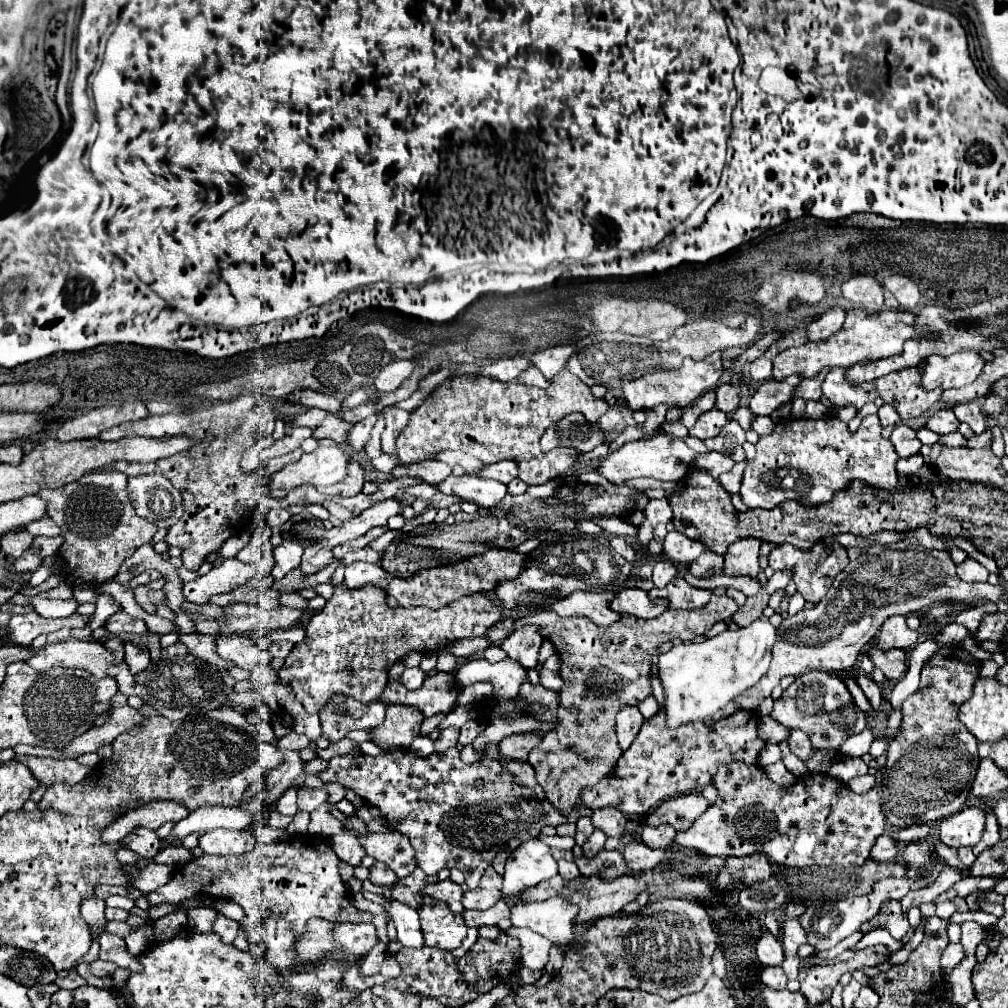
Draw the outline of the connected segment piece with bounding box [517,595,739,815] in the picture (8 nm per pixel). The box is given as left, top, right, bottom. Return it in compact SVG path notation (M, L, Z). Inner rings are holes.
M713 595L711 601L701 609L667 609L665 615L655 619L637 619L633 615L623 615L619 621L607 627L595 625L587 617L559 617L553 611L535 611L517 621L517 625L533 625L545 639L549 639L559 657L559 675L565 679L559 691L561 705L557 709L557 737L561 747L557 757L545 757L539 761L539 751L529 753L529 763L535 767L537 781L549 793L553 787L561 793L561 801L555 803L557 811L567 815L571 805L581 799L581 791L597 785L623 755L617 735L615 735L615 715L625 703L639 705L647 695L651 695L649 663L657 655L659 643L663 641L691 641L703 635L717 621L729 619L739 605L727 595ZM577 757L591 759L591 763L579 763Z

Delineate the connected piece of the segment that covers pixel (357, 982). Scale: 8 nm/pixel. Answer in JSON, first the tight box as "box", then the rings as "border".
{"box":[343,965,381,991],"border":[[[351,965],[345,975],[343,975],[343,985],[349,987],[349,989],[357,989],[357,991],[363,991],[367,987],[373,987],[375,983],[381,983],[379,977],[361,977],[357,973],[357,965]]]}

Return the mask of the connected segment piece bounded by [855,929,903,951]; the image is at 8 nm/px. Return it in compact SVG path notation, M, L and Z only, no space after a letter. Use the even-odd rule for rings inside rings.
M875 929L875 931L865 933L865 935L863 935L863 939L857 943L857 947L855 947L855 949L869 947L869 945L879 945L879 943L887 945L891 951L897 951L897 949L901 949L901 945L903 945L903 941L893 939L889 931L885 931L885 929Z

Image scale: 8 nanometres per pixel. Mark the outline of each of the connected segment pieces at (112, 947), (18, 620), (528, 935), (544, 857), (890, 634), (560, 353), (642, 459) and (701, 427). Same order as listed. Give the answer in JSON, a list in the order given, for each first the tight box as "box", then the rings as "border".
[{"box":[99,931,141,973],"border":[[[105,931],[105,933],[101,933],[99,943],[101,943],[101,955],[99,955],[99,959],[111,961],[111,963],[115,963],[119,967],[125,967],[131,973],[141,971],[141,963],[127,953],[125,941],[119,935],[113,935],[113,933]]]},{"box":[5,611,89,647],"border":[[[31,611],[27,615],[19,615],[19,617],[13,617],[9,621],[5,641],[11,645],[29,647],[31,641],[41,633],[51,633],[51,631],[57,631],[61,627],[81,629],[87,625],[87,621],[89,621],[89,617],[81,617],[77,613],[73,613],[67,619],[45,619],[45,617],[39,617],[35,611]]]},{"box":[507,927,553,971],"border":[[[513,927],[507,933],[521,941],[521,959],[523,959],[523,965],[541,971],[545,967],[545,963],[547,963],[547,953],[549,953],[553,943],[549,939],[545,939],[543,935],[531,931],[531,929]]]},{"box":[503,839,557,897],"border":[[[529,839],[507,857],[503,895],[517,897],[525,887],[533,887],[555,875],[557,861],[551,855],[551,847],[545,845],[541,839]]]},{"box":[879,615,917,649],"border":[[[893,615],[889,617],[879,633],[879,649],[891,649],[891,647],[899,647],[899,649],[909,649],[917,643],[917,631],[911,631],[905,623],[903,615]]]},{"box":[531,345,577,379],"border":[[[555,345],[545,351],[533,353],[531,361],[547,379],[553,379],[557,373],[561,373],[565,369],[569,357],[575,351],[577,351],[577,345]]]},{"box":[595,433,697,485],"border":[[[657,433],[657,435],[645,437],[645,439],[639,439],[633,443],[625,443],[623,447],[611,451],[607,457],[599,459],[595,471],[615,485],[621,485],[621,483],[625,483],[629,479],[637,479],[637,477],[651,477],[651,479],[657,479],[663,483],[677,483],[677,481],[685,479],[687,469],[695,461],[695,457],[697,457],[697,453],[693,449],[689,449],[683,439],[677,439],[667,433]]]},{"box":[689,409,727,439],"border":[[[711,409],[703,415],[699,415],[695,427],[689,431],[693,437],[699,437],[699,439],[711,439],[711,437],[717,437],[719,435],[719,429],[727,423],[727,415],[719,409]]]}]

